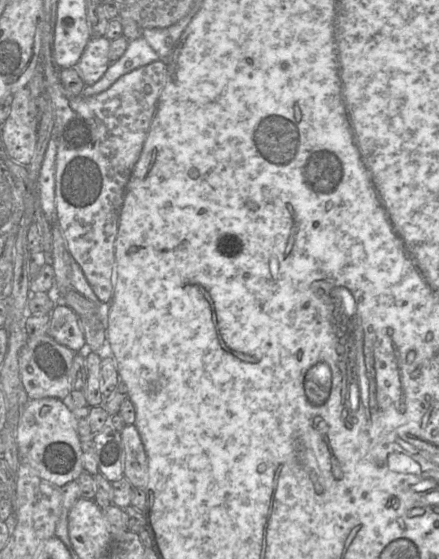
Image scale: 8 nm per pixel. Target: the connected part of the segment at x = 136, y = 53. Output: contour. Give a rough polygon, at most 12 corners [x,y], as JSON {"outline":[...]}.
{"outline":[[145,38],[128,41],[123,56],[110,63],[80,96],[91,97],[120,77],[162,59]]}

